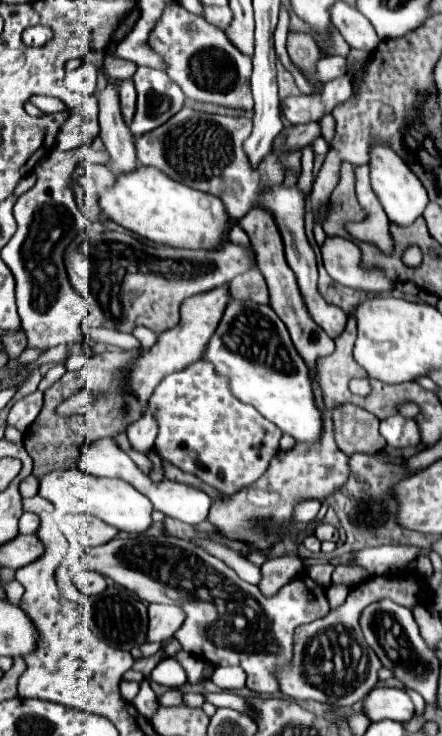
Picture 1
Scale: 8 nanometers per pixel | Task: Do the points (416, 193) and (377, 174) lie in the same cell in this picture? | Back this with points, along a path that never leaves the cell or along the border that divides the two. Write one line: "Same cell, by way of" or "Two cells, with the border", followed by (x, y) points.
Same cell, by way of (396, 188)

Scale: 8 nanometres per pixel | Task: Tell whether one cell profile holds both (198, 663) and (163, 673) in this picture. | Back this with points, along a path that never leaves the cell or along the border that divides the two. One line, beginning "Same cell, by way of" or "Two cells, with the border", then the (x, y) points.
Two cells, with the border (171, 658), (174, 659), (178, 664), (180, 664), (182, 668), (184, 668), (187, 674), (187, 681)

